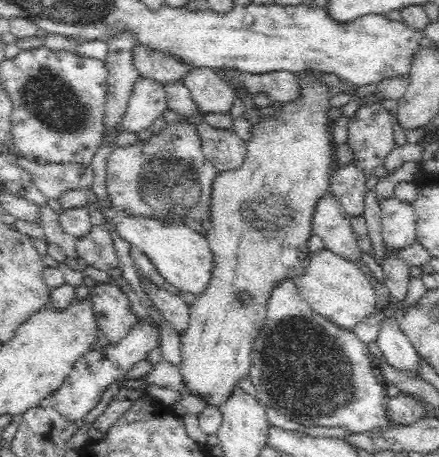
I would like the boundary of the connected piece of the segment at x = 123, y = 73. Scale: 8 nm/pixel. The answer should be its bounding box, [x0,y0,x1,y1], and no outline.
[102,33,140,145]

